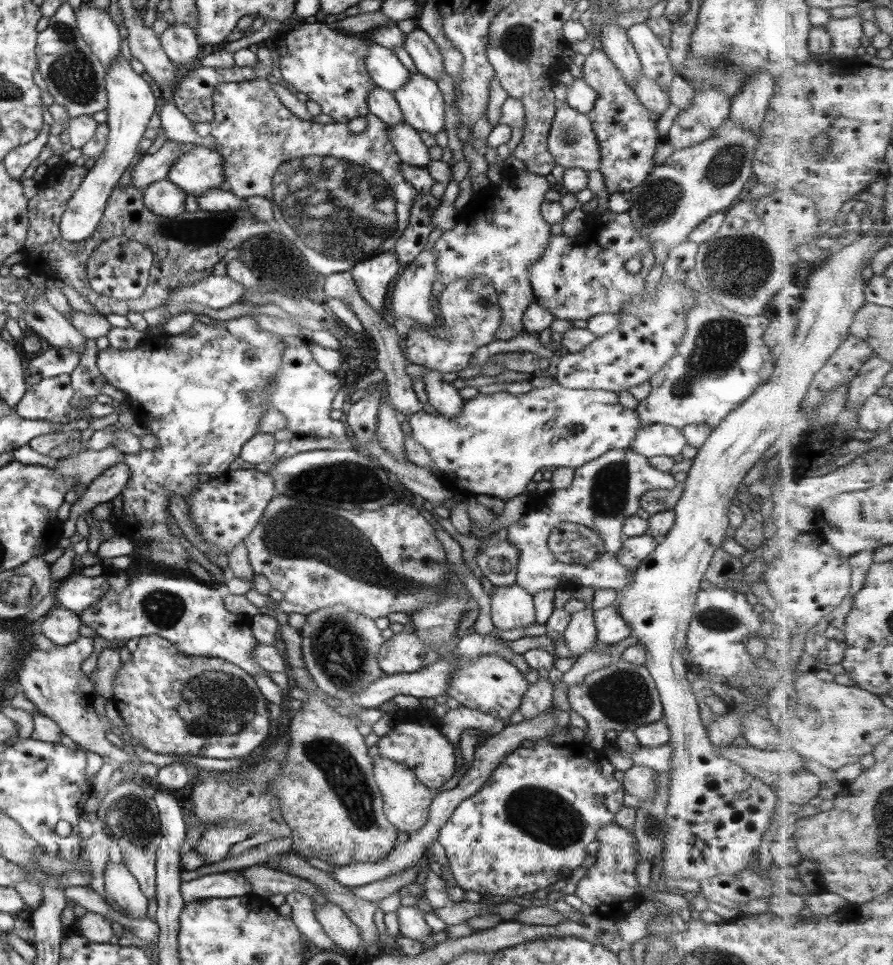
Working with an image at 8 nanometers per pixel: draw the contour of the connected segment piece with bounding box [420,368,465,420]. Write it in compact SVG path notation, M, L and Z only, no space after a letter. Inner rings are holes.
M425 369L425 372L420 376L424 384L425 394L427 395L427 403L441 414L445 420L449 418L457 418L463 399L457 394L451 382L445 382L441 379L442 373L438 370Z

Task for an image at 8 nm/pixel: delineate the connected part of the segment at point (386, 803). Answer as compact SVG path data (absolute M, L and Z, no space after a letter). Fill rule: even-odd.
M375 756L372 762L373 777L379 789L379 795L383 798L382 810L385 819L401 833L409 834L423 828L429 816L429 806L431 806L434 793L419 783L407 766L391 762L381 756Z

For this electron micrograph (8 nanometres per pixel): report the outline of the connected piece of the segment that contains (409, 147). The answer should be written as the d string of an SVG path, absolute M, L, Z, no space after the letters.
M403 121L388 125L386 137L397 153L401 163L414 167L425 167L429 162L429 152L423 145L417 130Z

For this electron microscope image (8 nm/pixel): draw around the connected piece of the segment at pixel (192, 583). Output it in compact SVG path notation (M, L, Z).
M139 572L127 576L125 588L116 594L107 589L95 602L92 602L86 609L80 610L76 615L80 624L89 626L94 636L101 636L115 646L122 647L131 638L157 635L168 640L176 650L187 656L213 657L230 662L244 670L247 674L263 674L262 670L252 660L250 652L257 644L249 630L250 619L235 615L223 607L223 597L214 585L207 584L195 578L164 576L163 574L151 574Z

